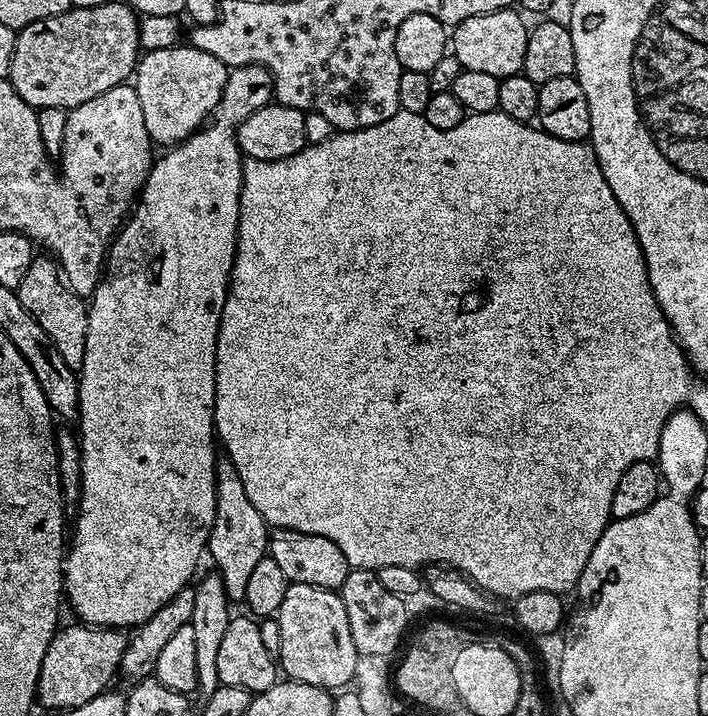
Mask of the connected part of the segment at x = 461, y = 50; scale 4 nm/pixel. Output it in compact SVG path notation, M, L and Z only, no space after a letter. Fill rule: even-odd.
M516 10L487 12L478 14L474 18L466 18L460 24L455 25L451 33L451 55L458 58L463 70L479 70L479 72L494 74L501 78L517 75L524 66L526 42L530 31L529 25L527 23L524 25L523 18L525 19Z

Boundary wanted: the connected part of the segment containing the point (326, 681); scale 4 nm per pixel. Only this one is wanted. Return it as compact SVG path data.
M289 583L286 598L282 598L282 606L274 619L282 633L278 664L287 679L329 690L343 689L355 681L358 653L354 637L350 635L350 618L346 618L346 606L339 591Z

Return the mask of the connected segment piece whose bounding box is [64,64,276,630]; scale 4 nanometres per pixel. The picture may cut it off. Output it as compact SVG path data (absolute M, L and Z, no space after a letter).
M261 64L238 66L231 69L228 81L222 90L222 98L210 122L205 123L181 144L169 147L164 157L153 163L148 177L140 190L139 197L119 232L116 233L106 257L106 267L100 284L90 297L88 304L88 329L86 330L86 354L78 369L80 381L80 414L78 417L78 439L82 454L82 498L74 510L76 525L71 525L70 543L64 558L64 596L66 604L76 611L75 618L81 625L94 628L116 628L135 630L156 614L197 575L200 555L205 555L208 535L214 526L216 505L216 458L218 437L216 423L216 343L222 322L222 310L228 297L228 283L232 280L232 267L236 261L236 239L240 217L240 191L244 160L240 147L236 145L236 127L254 110L273 103L276 83L272 75Z

